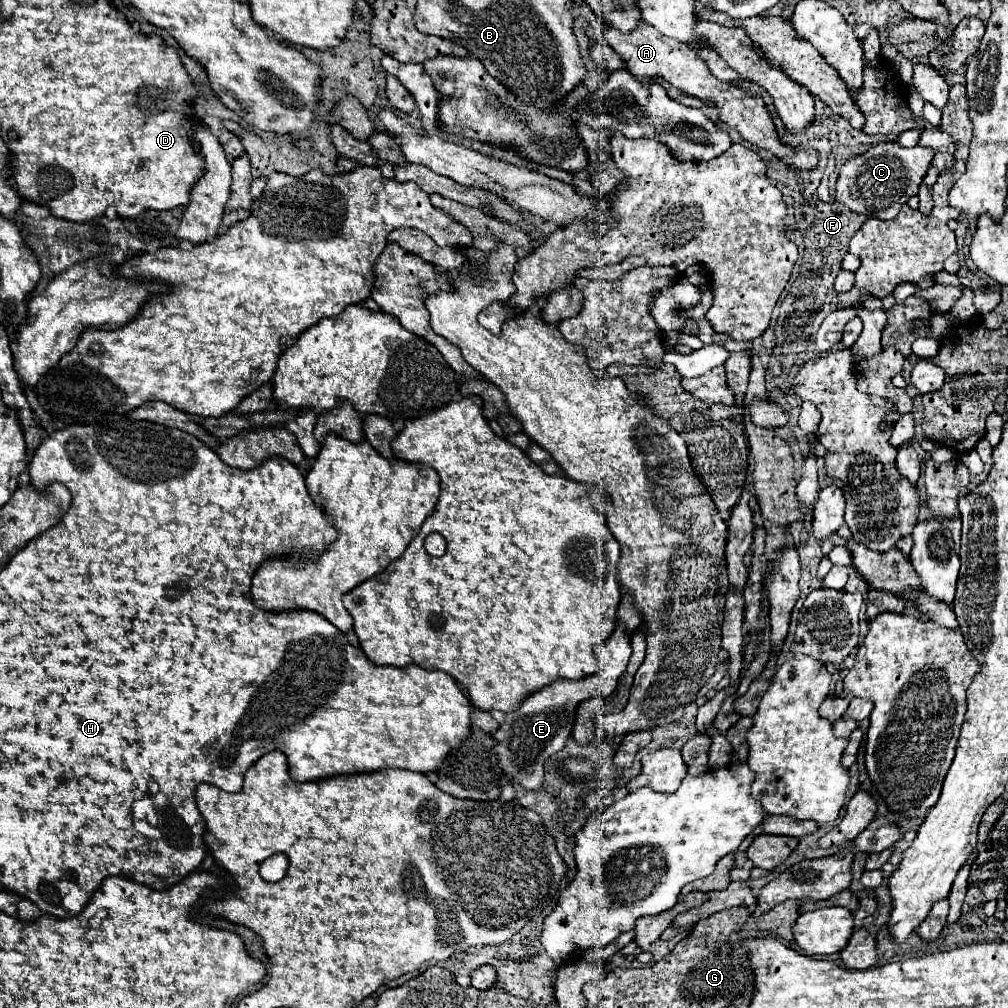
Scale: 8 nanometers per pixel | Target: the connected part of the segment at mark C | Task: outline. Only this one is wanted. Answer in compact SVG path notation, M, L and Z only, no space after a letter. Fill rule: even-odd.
M879 143L871 147L865 155L849 159L837 179L837 199L847 205L851 211L877 217L877 219L895 219L899 209L919 191L923 177L935 157L931 147L901 147L897 143Z

